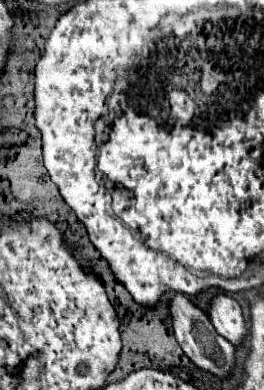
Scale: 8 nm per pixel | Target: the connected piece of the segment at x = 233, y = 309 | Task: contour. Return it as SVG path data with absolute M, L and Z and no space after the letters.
M225 293L213 295L209 301L209 319L211 319L215 331L219 335L223 335L227 341L231 341L235 345L239 345L243 341L247 327L245 327L243 315L241 315L241 307L233 297L229 297Z

